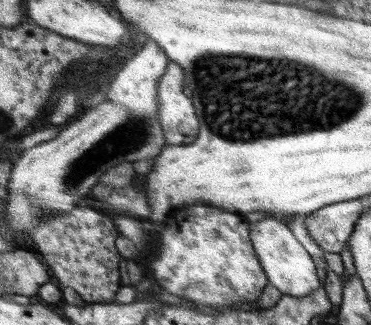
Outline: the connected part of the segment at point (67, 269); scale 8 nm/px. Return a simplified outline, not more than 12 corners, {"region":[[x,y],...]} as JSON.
{"region":[[88,205],[29,235],[62,289],[86,303],[120,289],[118,233]]}

